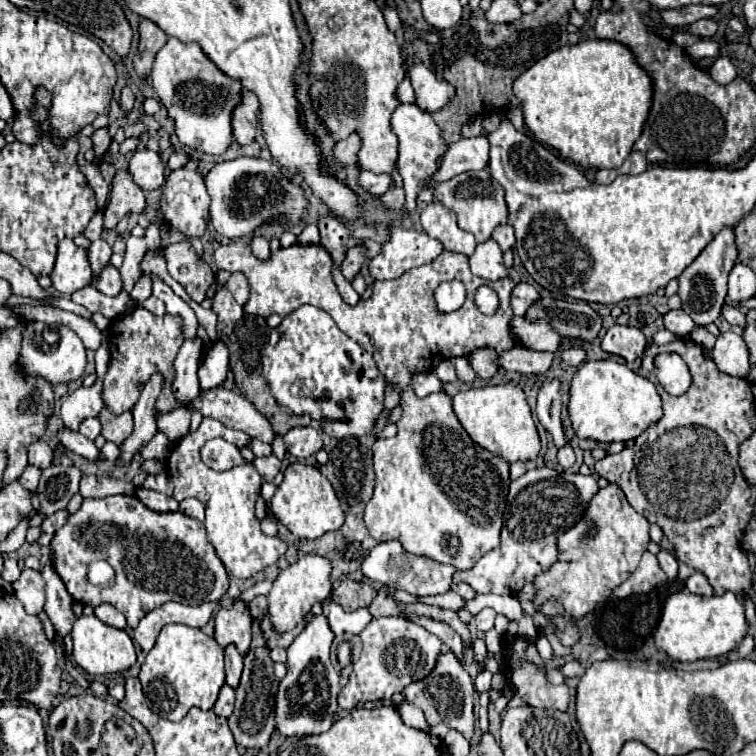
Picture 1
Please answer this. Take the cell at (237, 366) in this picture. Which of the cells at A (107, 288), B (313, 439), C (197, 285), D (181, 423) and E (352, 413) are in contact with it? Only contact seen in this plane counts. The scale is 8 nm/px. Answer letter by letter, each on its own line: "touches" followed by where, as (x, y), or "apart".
A: apart
B: touches (296, 427)
C: apart
D: apart
E: touches (269, 387)

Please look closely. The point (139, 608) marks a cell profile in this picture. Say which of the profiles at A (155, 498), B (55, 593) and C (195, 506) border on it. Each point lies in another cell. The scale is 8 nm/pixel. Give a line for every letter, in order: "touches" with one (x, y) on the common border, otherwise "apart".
A: touches (152, 509)
B: touches (61, 580)
C: touches (190, 516)

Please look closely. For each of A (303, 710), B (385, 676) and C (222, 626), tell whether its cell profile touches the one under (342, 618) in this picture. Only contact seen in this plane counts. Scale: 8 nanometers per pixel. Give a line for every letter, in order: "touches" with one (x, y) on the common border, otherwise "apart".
A: touches (328, 624)
B: touches (366, 626)
C: apart

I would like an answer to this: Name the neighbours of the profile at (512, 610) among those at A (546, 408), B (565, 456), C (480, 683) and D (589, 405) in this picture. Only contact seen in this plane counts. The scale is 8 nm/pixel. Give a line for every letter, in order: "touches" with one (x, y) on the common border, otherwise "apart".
A: apart
B: apart
C: apart
D: apart

